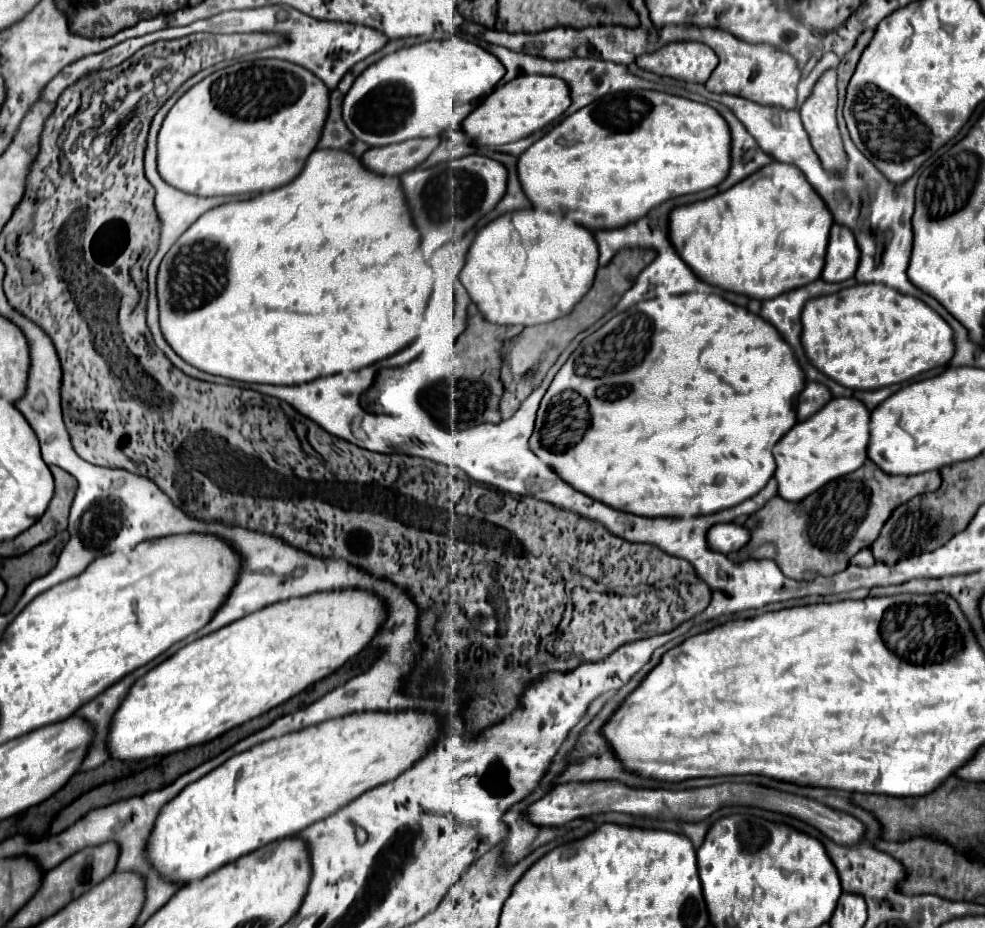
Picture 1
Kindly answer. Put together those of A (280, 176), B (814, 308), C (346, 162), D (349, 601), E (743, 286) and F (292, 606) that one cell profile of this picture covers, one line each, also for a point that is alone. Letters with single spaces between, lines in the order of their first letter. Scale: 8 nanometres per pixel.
A
B
C
D F
E

